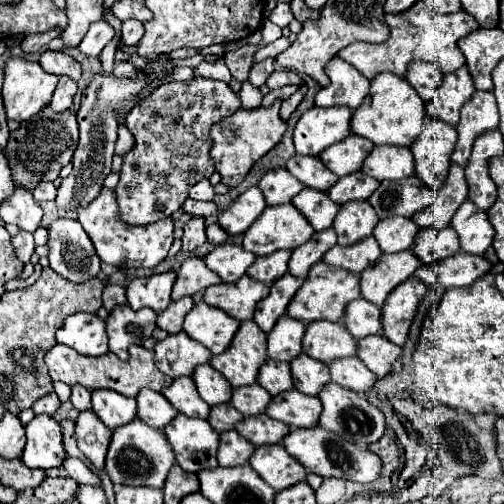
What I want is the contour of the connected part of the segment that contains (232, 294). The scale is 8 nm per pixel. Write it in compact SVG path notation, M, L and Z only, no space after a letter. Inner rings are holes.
M247 274L237 282L221 282L217 286L209 286L203 294L203 300L209 306L225 310L229 316L237 320L253 318L255 306L261 298L269 294L269 286L249 278Z

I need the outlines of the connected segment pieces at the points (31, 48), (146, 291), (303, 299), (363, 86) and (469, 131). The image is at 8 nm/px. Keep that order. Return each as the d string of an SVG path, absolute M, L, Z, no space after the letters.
M55 26L55 28L47 30L47 32L41 32L41 34L29 34L29 36L25 36L25 40L21 42L21 50L23 50L23 52L39 52L45 44L49 44L49 42L51 42L53 38L57 38L61 32L63 32L63 28Z
M163 272L147 278L133 278L127 284L127 304L133 310L151 308L161 312L171 302L171 288L175 284L175 272Z
M321 260L321 262L317 262L317 266L313 266L313 270L309 270L305 284L297 290L297 294L293 296L293 302L289 302L287 314L301 322L315 322L315 320L339 322L343 318L345 306L359 296L361 296L361 292L359 292L359 276L357 274L337 268L337 266L331 266Z
M337 56L327 62L327 76L331 84L317 92L315 106L349 106L355 110L369 92L369 80L359 70L349 66L349 62Z
M475 92L469 102L461 108L461 120L457 124L457 146L453 150L451 162L465 166L467 158L471 154L473 140L499 126L499 114L497 114L497 104L495 96L491 92Z

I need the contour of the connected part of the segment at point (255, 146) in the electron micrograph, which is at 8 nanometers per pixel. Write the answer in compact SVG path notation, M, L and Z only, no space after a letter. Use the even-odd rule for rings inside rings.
M283 86L283 88L269 90L269 94L263 96L263 106L259 106L257 110L239 108L235 114L223 118L221 122L217 122L211 128L211 140L213 140L211 158L215 162L215 170L221 174L221 178L223 178L221 182L225 186L229 186L229 188L239 186L243 182L243 178L247 176L247 172L251 170L251 166L281 140L287 126L279 116L279 106L273 102L289 98L297 88L299 86ZM265 106L269 106L269 108L265 108Z

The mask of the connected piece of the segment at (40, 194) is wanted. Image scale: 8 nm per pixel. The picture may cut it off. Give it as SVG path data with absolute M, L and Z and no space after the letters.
M41 182L35 186L33 190L33 198L35 202L43 202L43 200L55 200L55 194L57 194L57 188L53 182Z

